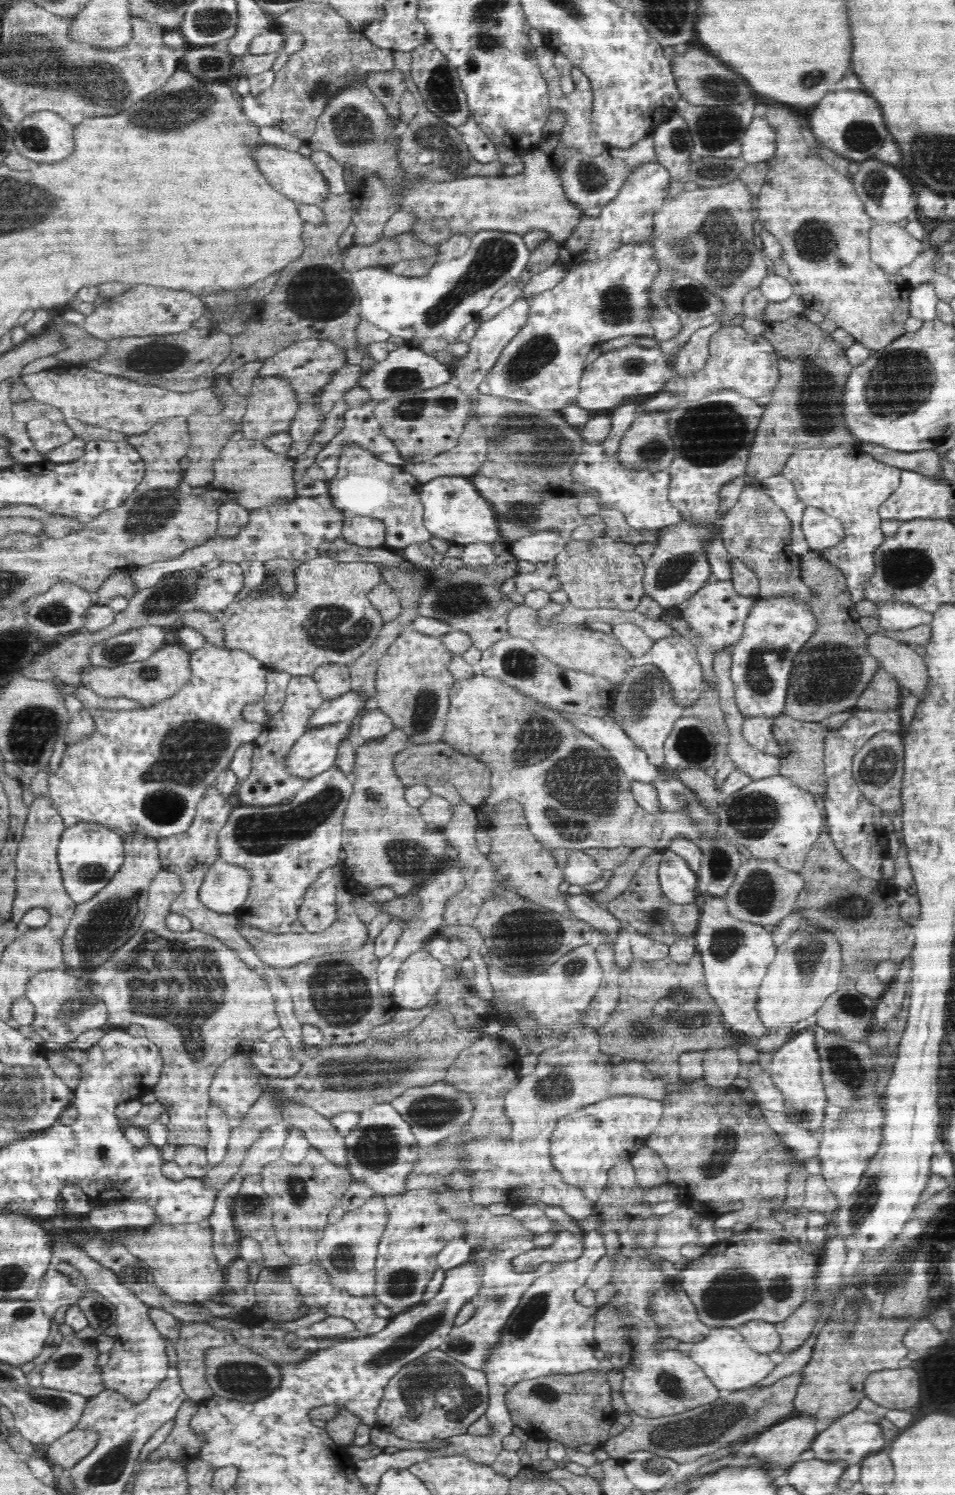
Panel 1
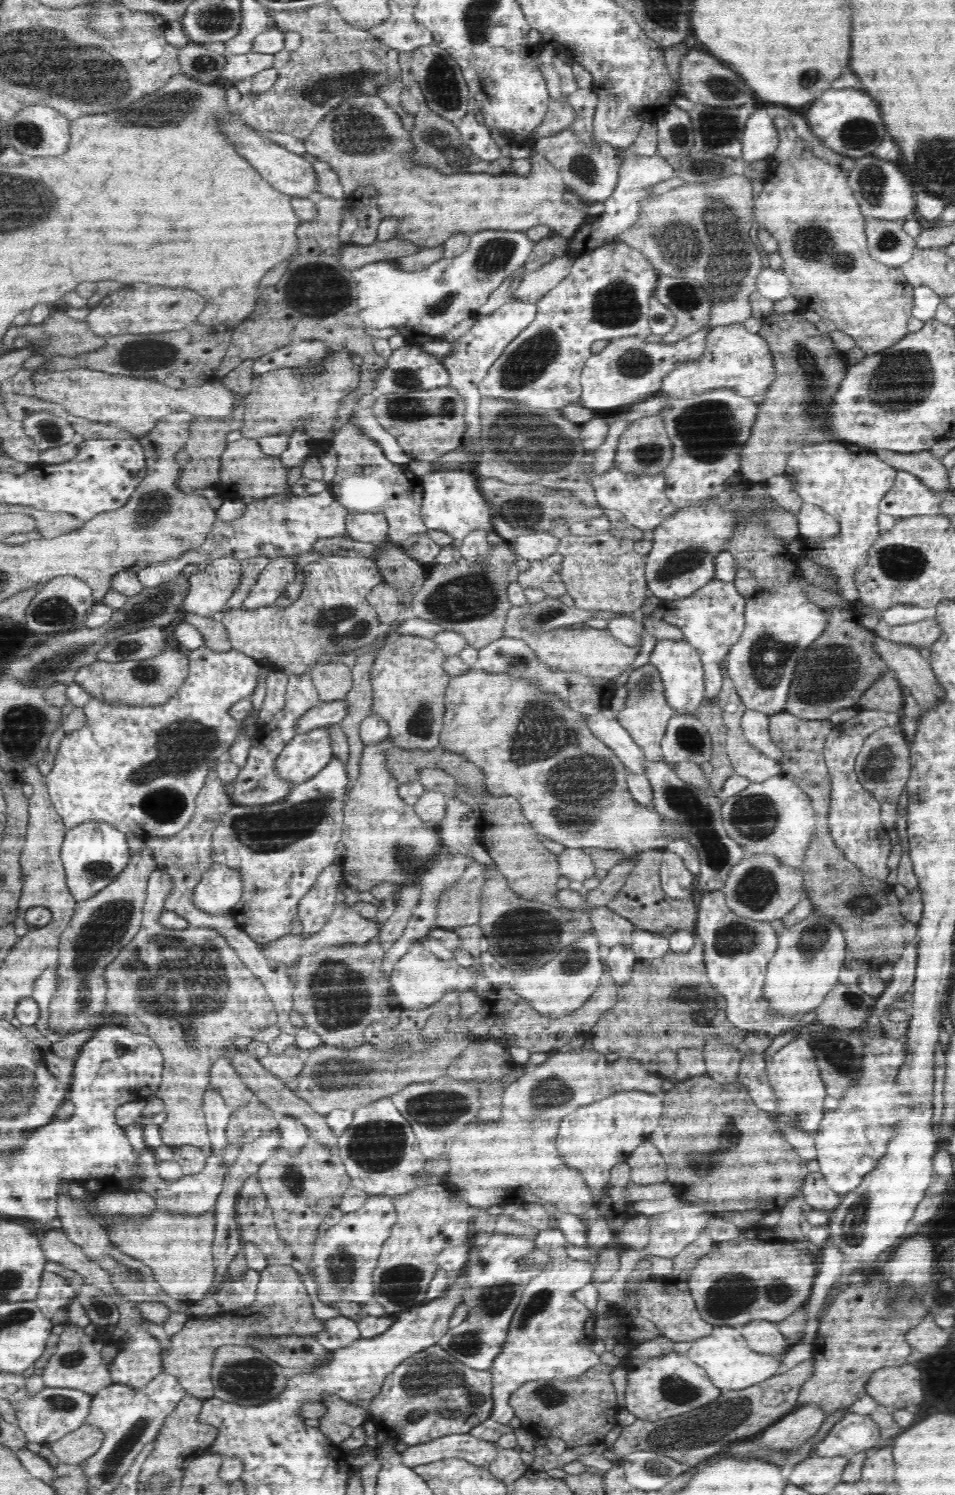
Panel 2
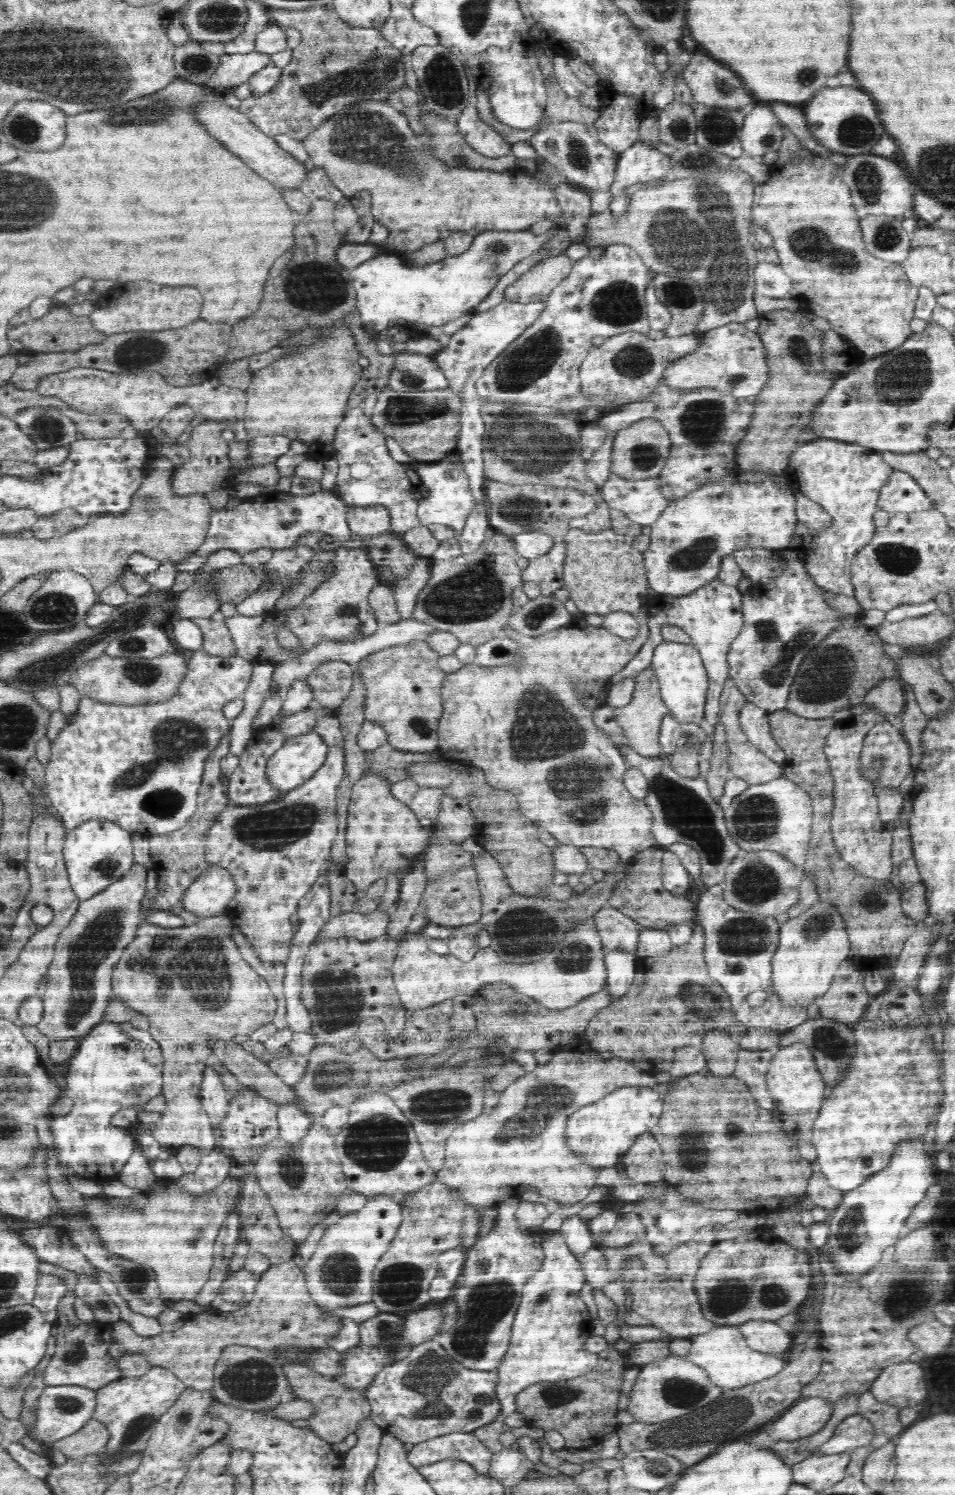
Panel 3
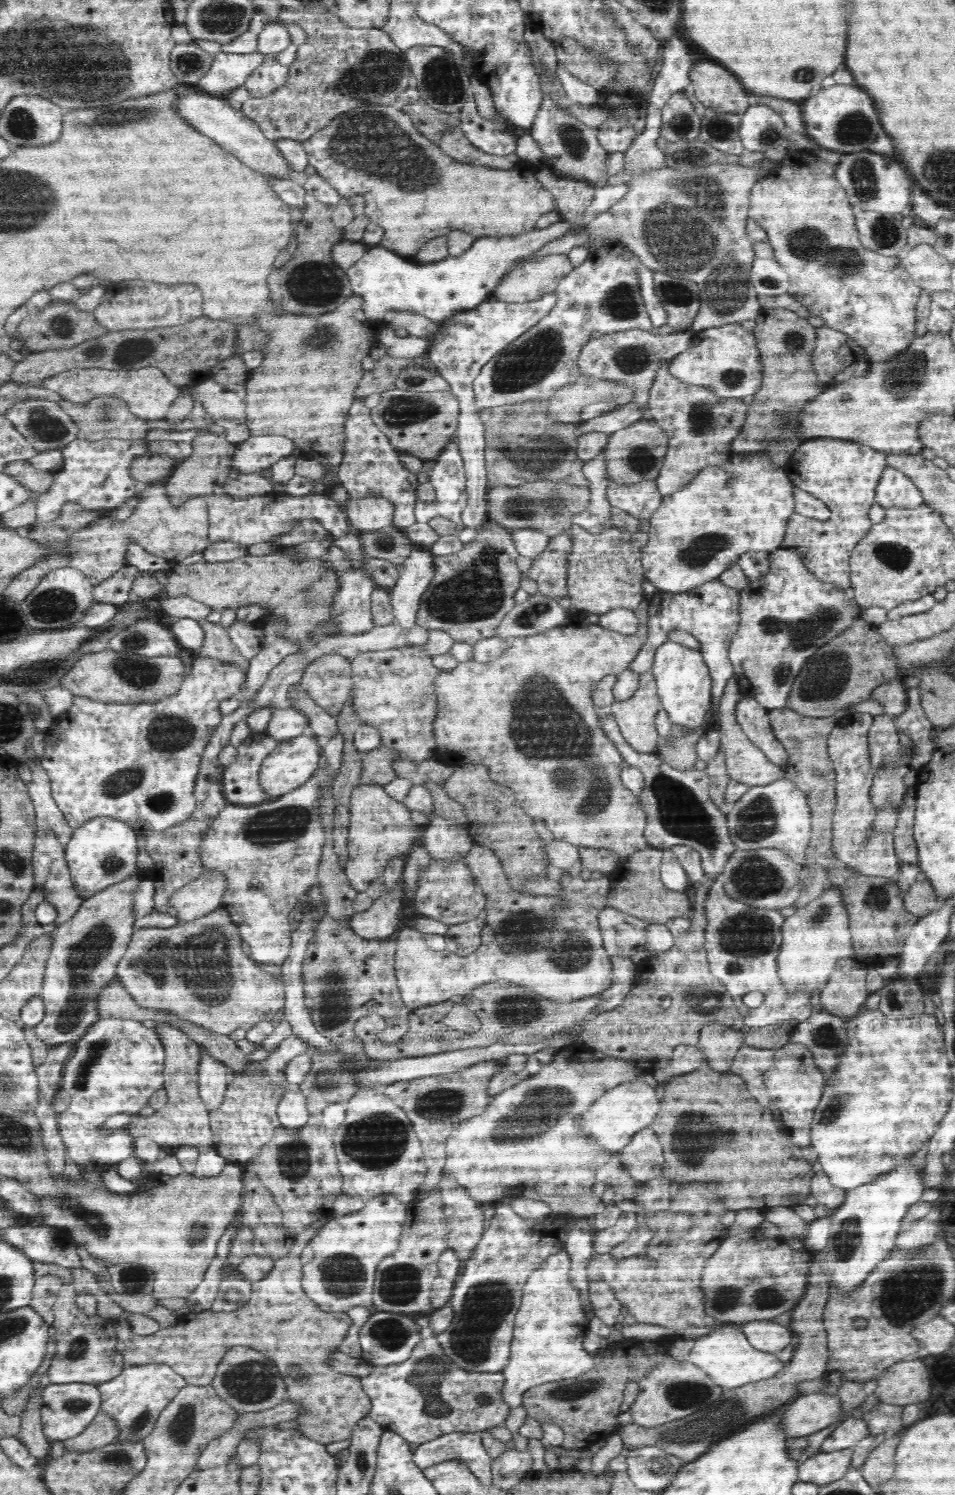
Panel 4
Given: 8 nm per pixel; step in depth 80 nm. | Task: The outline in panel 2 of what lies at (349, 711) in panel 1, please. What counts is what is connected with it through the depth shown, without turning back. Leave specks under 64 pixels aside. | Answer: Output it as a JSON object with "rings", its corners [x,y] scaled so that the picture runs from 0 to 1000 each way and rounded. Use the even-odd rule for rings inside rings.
{"rings":[[[362,468],[336,470],[334,472],[323,475],[318,480],[310,484],[310,491],[319,490],[330,487],[341,486],[341,484],[356,484],[364,477],[365,472]]]}

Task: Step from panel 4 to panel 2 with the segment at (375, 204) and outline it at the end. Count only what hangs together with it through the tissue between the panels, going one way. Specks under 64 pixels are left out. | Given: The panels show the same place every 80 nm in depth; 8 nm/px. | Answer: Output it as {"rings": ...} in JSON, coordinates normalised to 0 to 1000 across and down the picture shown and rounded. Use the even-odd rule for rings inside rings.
{"rings":[[[373,64],[356,68],[329,85],[327,90],[319,92],[318,96],[331,107],[337,107],[348,111],[356,119],[362,131],[369,130],[375,126],[390,124],[397,128],[396,140],[403,146],[420,148],[416,158],[423,159],[436,165],[454,166],[464,164],[474,157],[485,156],[494,159],[507,154],[553,155],[564,151],[572,151],[586,159],[599,159],[615,146],[612,141],[593,136],[591,130],[593,124],[586,117],[561,101],[556,102],[557,115],[551,118],[539,116],[515,117],[510,116],[483,116],[467,118],[452,112],[438,112],[431,108],[432,96],[427,88],[421,85],[419,78],[394,64]]]}

